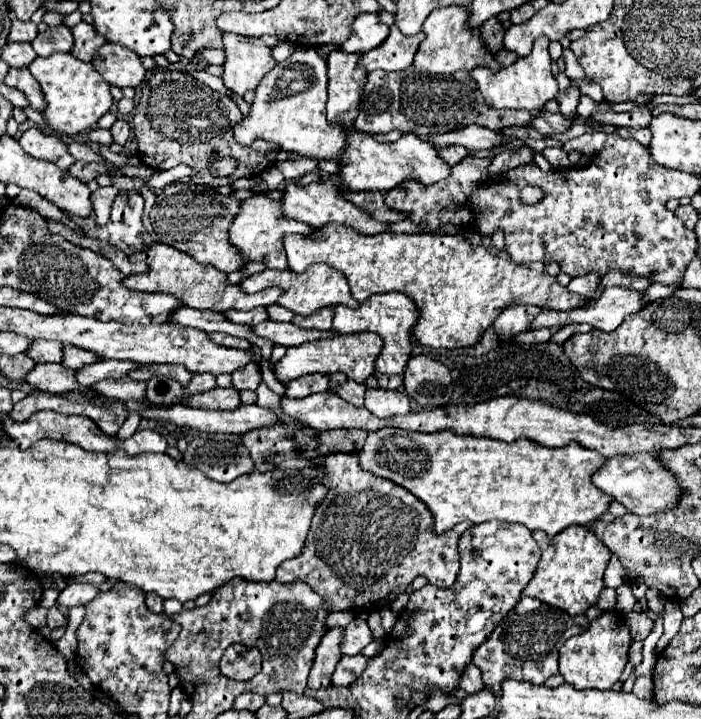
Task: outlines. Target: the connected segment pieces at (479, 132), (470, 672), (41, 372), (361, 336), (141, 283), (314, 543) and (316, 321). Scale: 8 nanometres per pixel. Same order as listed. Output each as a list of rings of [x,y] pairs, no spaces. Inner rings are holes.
[[[464,127],[460,131],[450,131],[444,135],[428,135],[426,141],[430,141],[436,147],[452,147],[462,145],[466,149],[492,149],[496,143],[502,141],[502,135],[492,133],[484,127]]]
[[[470,663],[462,675],[464,677],[460,679],[460,689],[464,689],[468,695],[472,695],[474,691],[480,691],[480,687],[484,687],[482,677],[480,677],[480,669],[476,669],[476,665]]]
[[[42,363],[36,365],[28,377],[28,383],[32,383],[32,387],[36,387],[38,391],[46,391],[46,393],[54,393],[54,395],[64,395],[64,393],[78,393],[78,391],[94,391],[94,387],[80,387],[80,383],[76,383],[76,371],[62,367],[60,363]]]
[[[352,333],[352,335],[336,335],[334,339],[322,339],[314,343],[304,343],[298,347],[288,347],[288,353],[274,365],[274,373],[278,381],[286,383],[310,373],[344,373],[348,379],[364,383],[374,373],[376,355],[380,355],[380,347],[384,341],[376,333]]]
[[[154,243],[152,247],[144,250],[146,262],[150,265],[150,273],[144,275],[130,275],[124,279],[124,287],[134,289],[134,291],[144,291],[144,293],[170,293],[178,297],[184,305],[194,307],[194,309],[210,309],[210,311],[230,311],[230,309],[256,309],[258,305],[274,305],[278,297],[284,293],[276,287],[264,289],[260,293],[242,293],[238,285],[228,283],[228,277],[218,271],[212,265],[206,263],[196,263],[190,255],[164,245],[164,243]]]
[[[354,453],[326,455],[322,467],[328,469],[324,485],[330,491],[314,513],[302,555],[284,561],[278,567],[278,583],[308,583],[318,595],[324,595],[332,611],[382,609],[396,595],[404,593],[412,579],[418,575],[424,575],[436,587],[454,585],[454,579],[458,577],[458,539],[468,527],[472,527],[472,523],[460,523],[454,529],[444,531],[444,535],[436,535],[432,531],[432,513],[428,511],[428,507],[424,507],[424,503],[420,503],[420,499],[416,499],[408,489],[364,471],[360,467],[358,455]]]
[[[324,307],[308,317],[300,317],[296,315],[292,323],[300,325],[300,327],[306,327],[306,329],[320,329],[320,331],[326,331],[326,329],[332,329],[332,317],[334,317],[334,309],[332,307]]]

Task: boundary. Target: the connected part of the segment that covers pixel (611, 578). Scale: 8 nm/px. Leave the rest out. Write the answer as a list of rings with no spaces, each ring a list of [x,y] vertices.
[[[612,555],[610,557],[610,563],[608,563],[608,567],[606,567],[606,573],[604,573],[604,583],[606,583],[606,587],[620,587],[622,583],[626,583],[626,571],[622,569],[622,565],[620,565],[620,561]]]

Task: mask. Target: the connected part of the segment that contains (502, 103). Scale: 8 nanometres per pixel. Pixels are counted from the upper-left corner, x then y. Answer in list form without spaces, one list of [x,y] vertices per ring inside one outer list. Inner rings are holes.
[[[536,39],[532,53],[528,57],[520,57],[516,63],[502,67],[500,71],[488,71],[488,67],[476,67],[472,71],[472,77],[478,83],[478,89],[488,103],[488,107],[494,109],[542,109],[546,101],[556,99],[558,95],[558,81],[550,71],[550,53],[548,53],[550,39]]]

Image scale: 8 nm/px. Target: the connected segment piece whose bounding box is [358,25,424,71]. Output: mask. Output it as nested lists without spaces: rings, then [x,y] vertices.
[[[392,25],[388,39],[380,47],[364,53],[364,57],[360,59],[358,65],[364,67],[366,71],[408,69],[414,63],[414,55],[418,51],[418,45],[422,43],[422,39],[424,39],[424,33],[410,37],[410,35],[404,35],[402,31],[398,31],[396,25]]]

